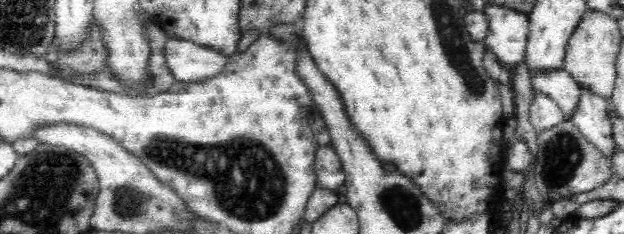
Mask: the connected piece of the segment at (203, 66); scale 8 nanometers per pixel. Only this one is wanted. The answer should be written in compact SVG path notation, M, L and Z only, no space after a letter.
M171 37L164 43L164 58L175 81L205 82L222 73L232 54L216 52L187 39Z

